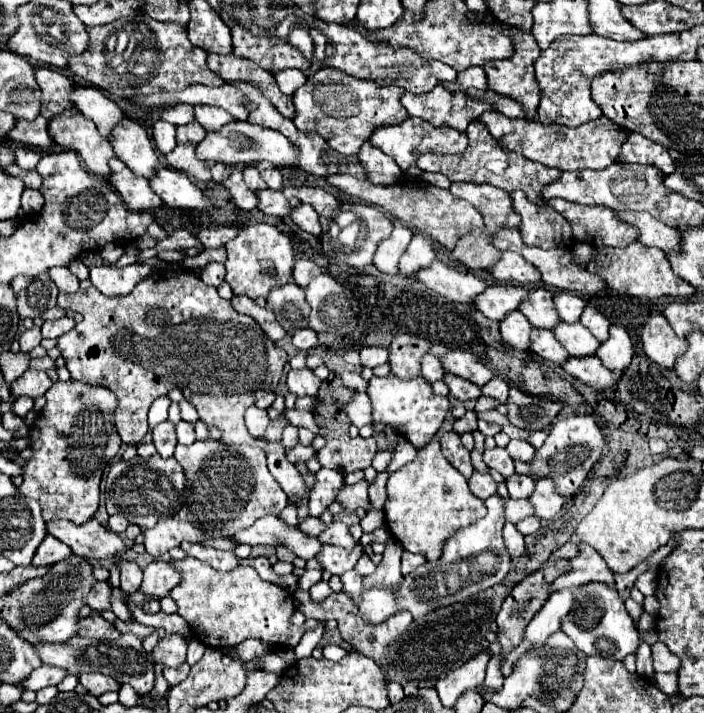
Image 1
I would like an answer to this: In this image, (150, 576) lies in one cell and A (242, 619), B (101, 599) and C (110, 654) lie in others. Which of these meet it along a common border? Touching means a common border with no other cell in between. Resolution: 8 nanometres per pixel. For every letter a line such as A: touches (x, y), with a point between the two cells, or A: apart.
A: touches (181, 576)
B: apart
C: apart

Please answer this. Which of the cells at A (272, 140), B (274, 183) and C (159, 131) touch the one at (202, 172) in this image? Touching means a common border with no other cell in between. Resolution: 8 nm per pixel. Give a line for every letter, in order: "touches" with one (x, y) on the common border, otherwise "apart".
A: touches (202, 159)
B: apart
C: touches (172, 149)

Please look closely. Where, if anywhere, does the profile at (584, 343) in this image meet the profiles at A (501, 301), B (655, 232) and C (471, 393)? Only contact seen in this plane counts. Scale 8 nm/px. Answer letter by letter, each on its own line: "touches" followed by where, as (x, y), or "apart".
A: apart
B: apart
C: apart

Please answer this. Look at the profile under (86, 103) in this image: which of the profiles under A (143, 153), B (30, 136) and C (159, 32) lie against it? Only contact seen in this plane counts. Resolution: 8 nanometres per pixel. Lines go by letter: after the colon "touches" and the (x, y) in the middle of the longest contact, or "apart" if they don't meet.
A: touches (114, 126)
B: apart
C: touches (101, 89)

